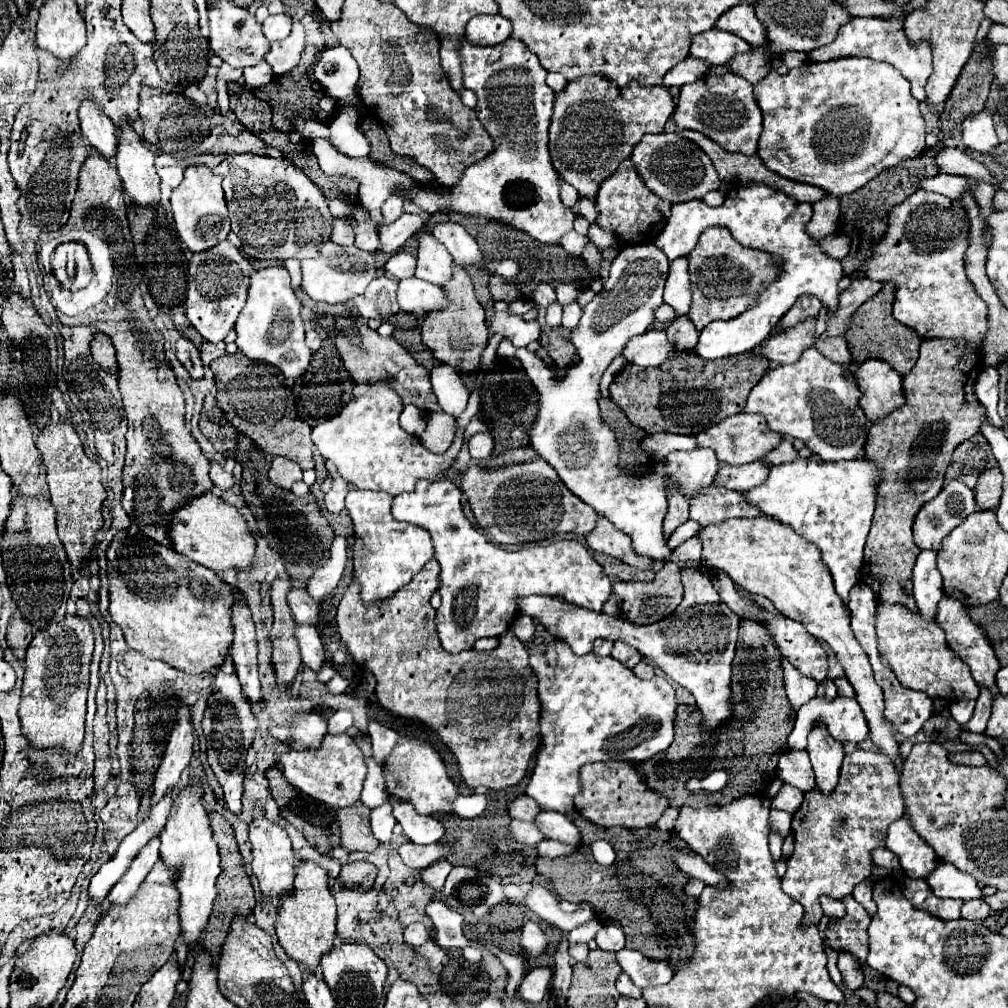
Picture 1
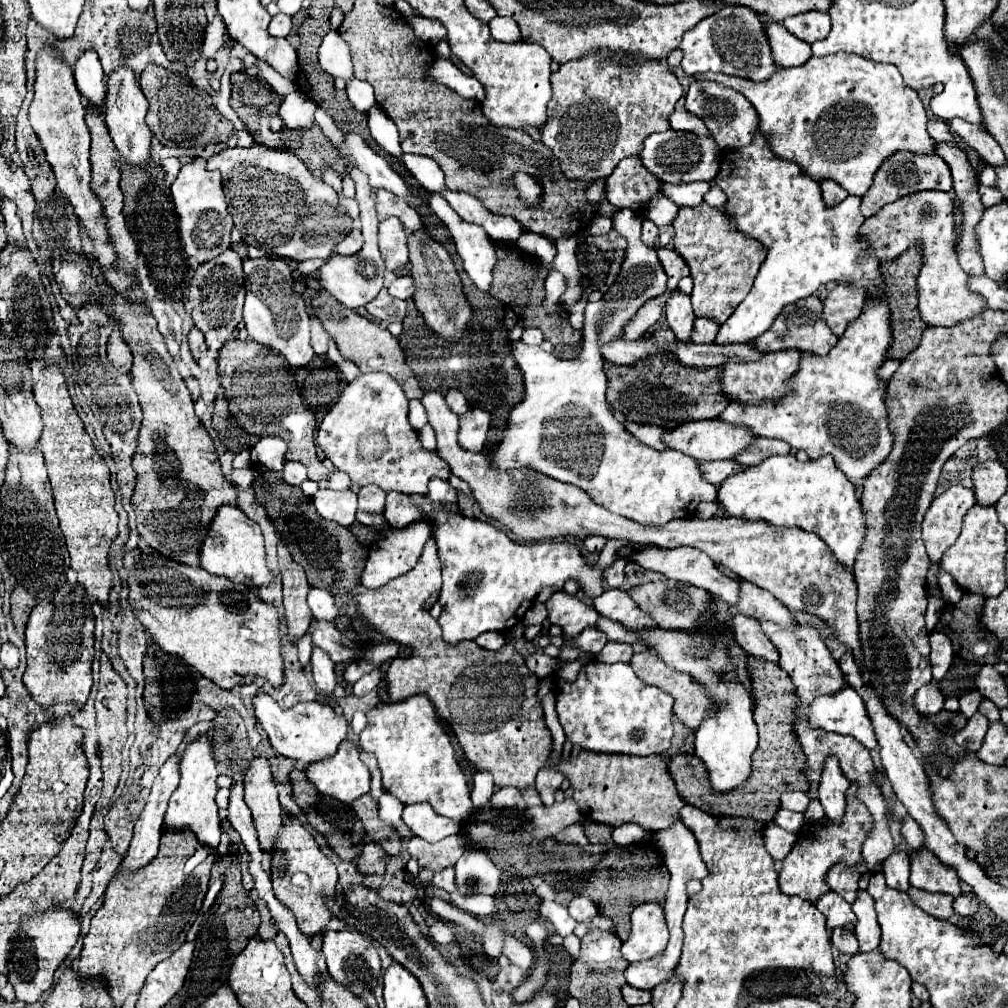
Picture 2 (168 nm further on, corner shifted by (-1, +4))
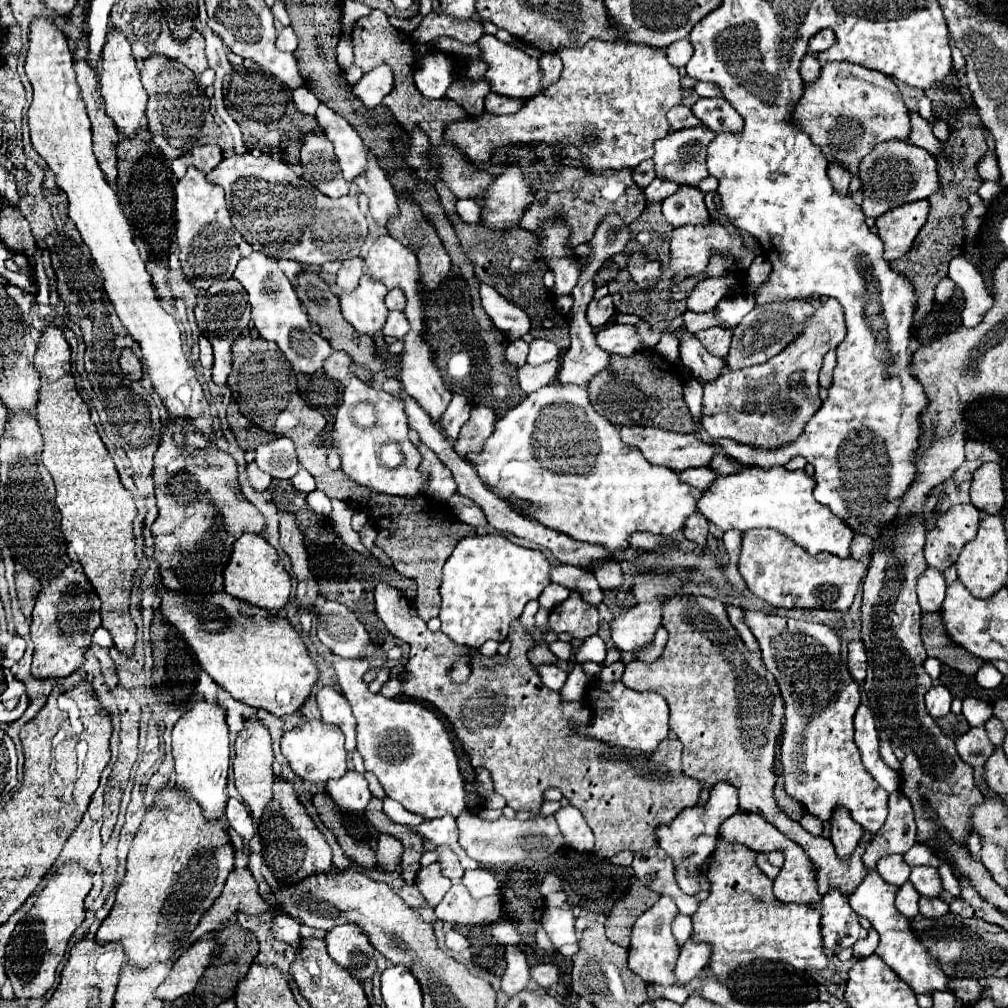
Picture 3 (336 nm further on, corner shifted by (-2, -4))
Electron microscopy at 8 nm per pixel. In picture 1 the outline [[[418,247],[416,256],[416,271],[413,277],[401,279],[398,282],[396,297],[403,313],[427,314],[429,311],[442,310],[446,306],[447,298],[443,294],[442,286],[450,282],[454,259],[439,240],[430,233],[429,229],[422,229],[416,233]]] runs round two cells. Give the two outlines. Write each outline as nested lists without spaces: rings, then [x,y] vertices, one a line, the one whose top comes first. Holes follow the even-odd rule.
[[[422,229],[416,235],[419,246],[415,254],[414,276],[438,286],[450,282],[454,265],[451,253],[430,233],[429,229]]]
[[[415,276],[398,282],[396,297],[401,312],[407,314],[427,314],[429,311],[442,310],[447,303],[442,286]]]

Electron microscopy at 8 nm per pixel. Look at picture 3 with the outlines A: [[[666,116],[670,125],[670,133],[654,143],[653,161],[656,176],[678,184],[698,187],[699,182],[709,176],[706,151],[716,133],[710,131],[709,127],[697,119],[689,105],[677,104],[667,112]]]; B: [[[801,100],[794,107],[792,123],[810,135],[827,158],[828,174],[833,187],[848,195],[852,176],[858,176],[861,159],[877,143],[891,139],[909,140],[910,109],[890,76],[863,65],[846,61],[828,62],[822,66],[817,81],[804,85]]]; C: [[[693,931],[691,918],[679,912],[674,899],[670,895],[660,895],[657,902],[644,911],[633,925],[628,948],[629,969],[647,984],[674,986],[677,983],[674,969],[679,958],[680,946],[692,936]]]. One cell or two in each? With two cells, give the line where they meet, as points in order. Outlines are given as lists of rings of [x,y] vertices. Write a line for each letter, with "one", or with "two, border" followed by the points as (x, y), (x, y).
A: two, border (701, 123), (695, 126), (670, 130)
B: two, border (829, 162), (832, 159), (836, 159), (852, 175)
C: two, border (678, 911), (671, 923), (671, 930), (680, 945)

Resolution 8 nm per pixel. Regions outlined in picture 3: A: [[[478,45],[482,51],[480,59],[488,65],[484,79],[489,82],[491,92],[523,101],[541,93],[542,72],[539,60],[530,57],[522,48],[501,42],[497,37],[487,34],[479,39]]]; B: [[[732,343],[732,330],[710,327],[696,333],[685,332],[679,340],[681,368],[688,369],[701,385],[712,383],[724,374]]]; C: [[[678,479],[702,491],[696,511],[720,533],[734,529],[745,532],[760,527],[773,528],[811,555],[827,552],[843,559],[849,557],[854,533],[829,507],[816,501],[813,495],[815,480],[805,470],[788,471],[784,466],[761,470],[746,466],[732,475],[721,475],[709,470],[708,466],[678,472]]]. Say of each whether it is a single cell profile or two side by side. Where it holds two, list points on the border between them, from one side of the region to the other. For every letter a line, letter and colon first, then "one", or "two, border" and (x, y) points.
A: one
B: two, border (694, 333), (694, 336), (713, 354), (725, 358)
C: two, border (718, 474), (710, 483), (704, 491)

